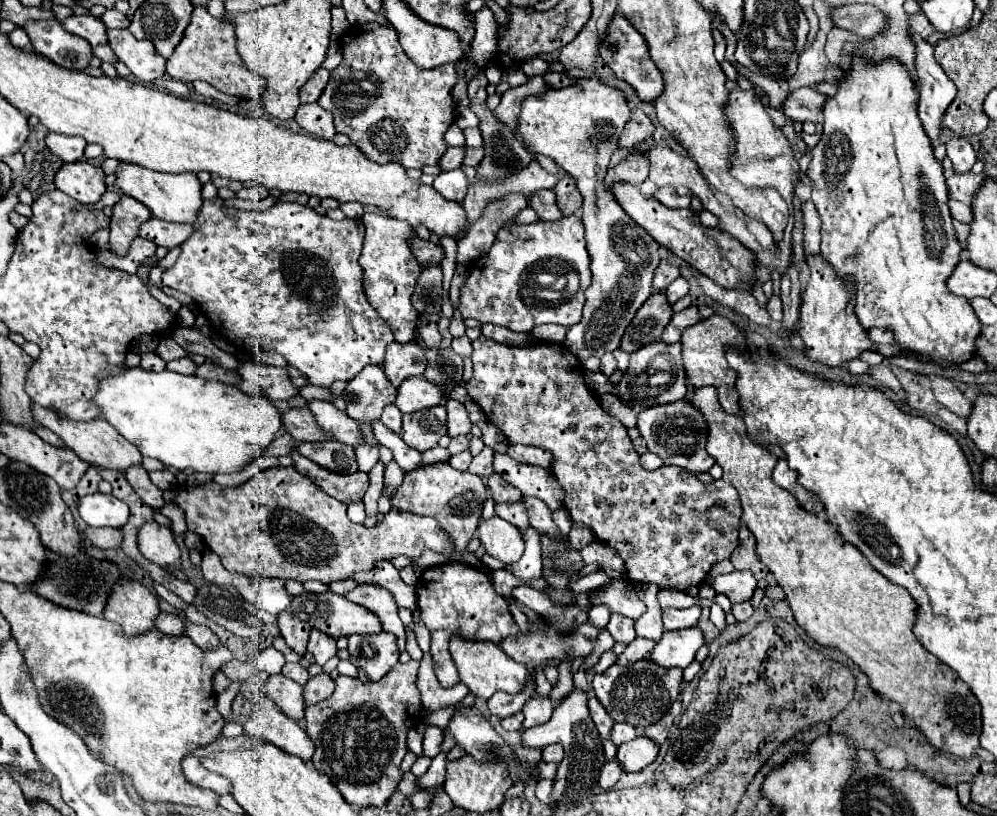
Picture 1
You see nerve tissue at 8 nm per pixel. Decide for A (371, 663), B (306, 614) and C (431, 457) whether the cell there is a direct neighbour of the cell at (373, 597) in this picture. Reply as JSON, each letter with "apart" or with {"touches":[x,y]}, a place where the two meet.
{"A":{"touches":[394,636]},"B":{"touches":[366,608]},"C":"apart"}

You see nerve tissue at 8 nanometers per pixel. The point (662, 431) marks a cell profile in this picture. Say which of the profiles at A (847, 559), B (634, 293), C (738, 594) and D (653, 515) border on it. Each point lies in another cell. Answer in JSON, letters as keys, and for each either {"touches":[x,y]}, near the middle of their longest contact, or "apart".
{"A":{"touches":[706,426]},"B":"apart","C":"apart","D":{"touches":[680,467]}}

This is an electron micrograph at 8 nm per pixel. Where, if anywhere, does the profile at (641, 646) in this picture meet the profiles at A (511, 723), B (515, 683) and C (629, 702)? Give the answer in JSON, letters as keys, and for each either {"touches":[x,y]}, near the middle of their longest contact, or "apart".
{"A":"apart","B":"apart","C":{"touches":[631,664]}}

